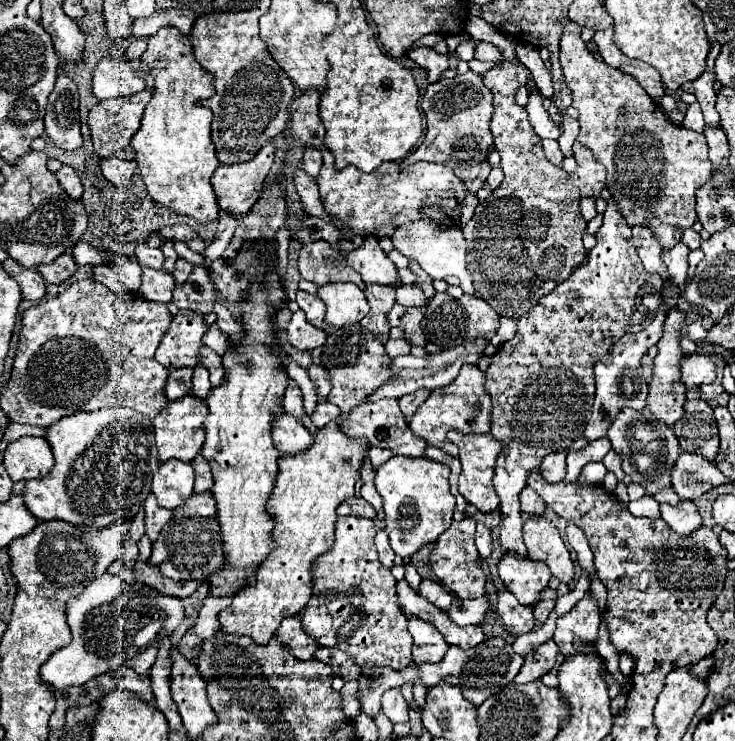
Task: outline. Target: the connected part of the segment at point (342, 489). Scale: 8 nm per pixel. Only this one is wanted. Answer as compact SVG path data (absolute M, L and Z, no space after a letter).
M338 420L332 424L326 424L314 434L314 442L308 450L300 452L300 456L282 456L278 460L280 472L276 478L274 492L268 500L268 512L274 516L276 526L272 530L274 538L274 550L266 556L266 560L260 564L260 570L256 574L256 584L240 590L232 604L220 612L220 630L232 632L232 634L246 634L256 644L268 644L268 640L278 630L284 616L298 614L312 596L312 568L314 560L322 556L336 538L336 508L346 500L354 496L354 486L358 478L358 470L366 458L366 452L370 450L370 444L366 440L356 440L352 436L344 436L342 428L338 426Z

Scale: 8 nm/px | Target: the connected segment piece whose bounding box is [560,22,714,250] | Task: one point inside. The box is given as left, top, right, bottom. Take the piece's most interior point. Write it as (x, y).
(654, 167)

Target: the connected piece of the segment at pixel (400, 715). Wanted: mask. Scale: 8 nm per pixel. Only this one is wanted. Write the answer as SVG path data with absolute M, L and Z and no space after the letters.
M398 688L384 692L384 696L382 696L382 712L388 716L388 720L392 724L408 722L408 704L404 702Z

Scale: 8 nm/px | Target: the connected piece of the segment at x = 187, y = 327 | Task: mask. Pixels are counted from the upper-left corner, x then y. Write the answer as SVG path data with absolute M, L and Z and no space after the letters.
M180 310L156 350L156 360L166 368L196 366L200 362L200 348L204 346L202 338L206 330L208 326L198 312Z

